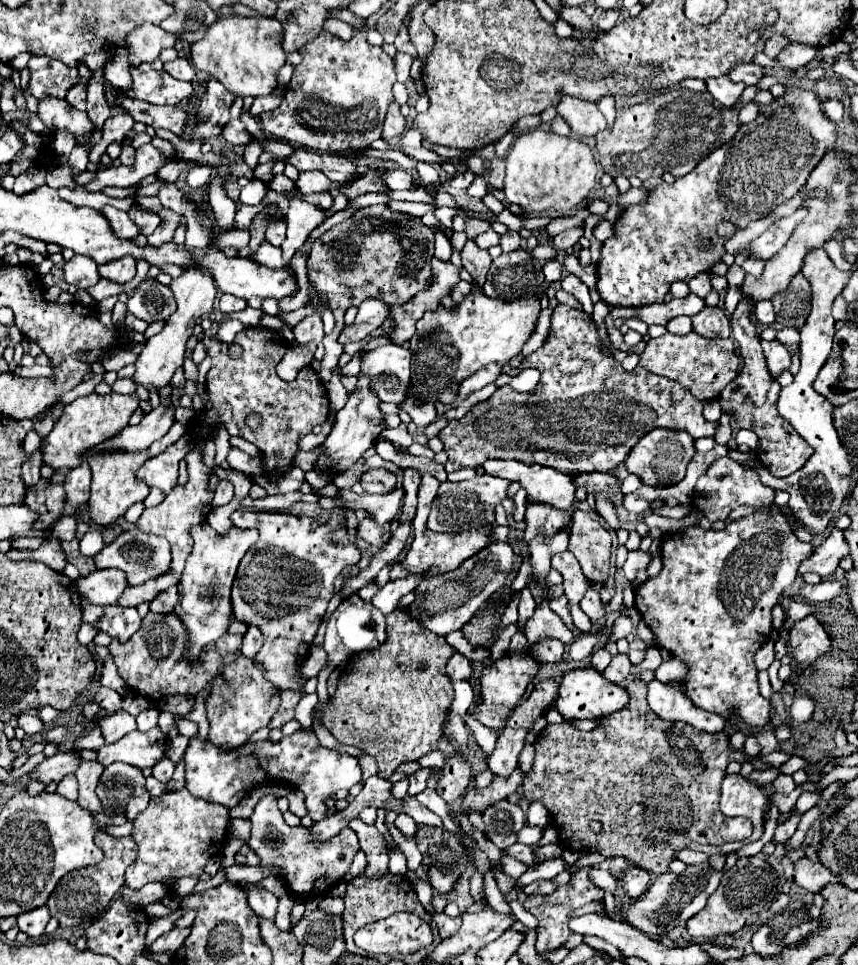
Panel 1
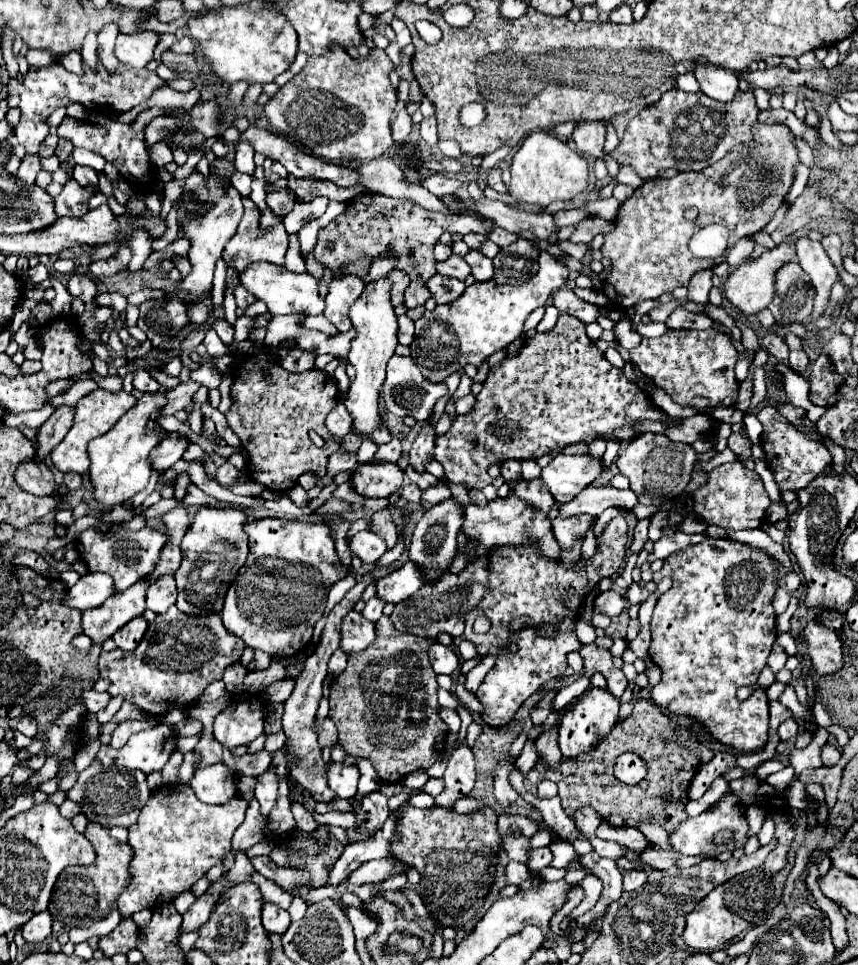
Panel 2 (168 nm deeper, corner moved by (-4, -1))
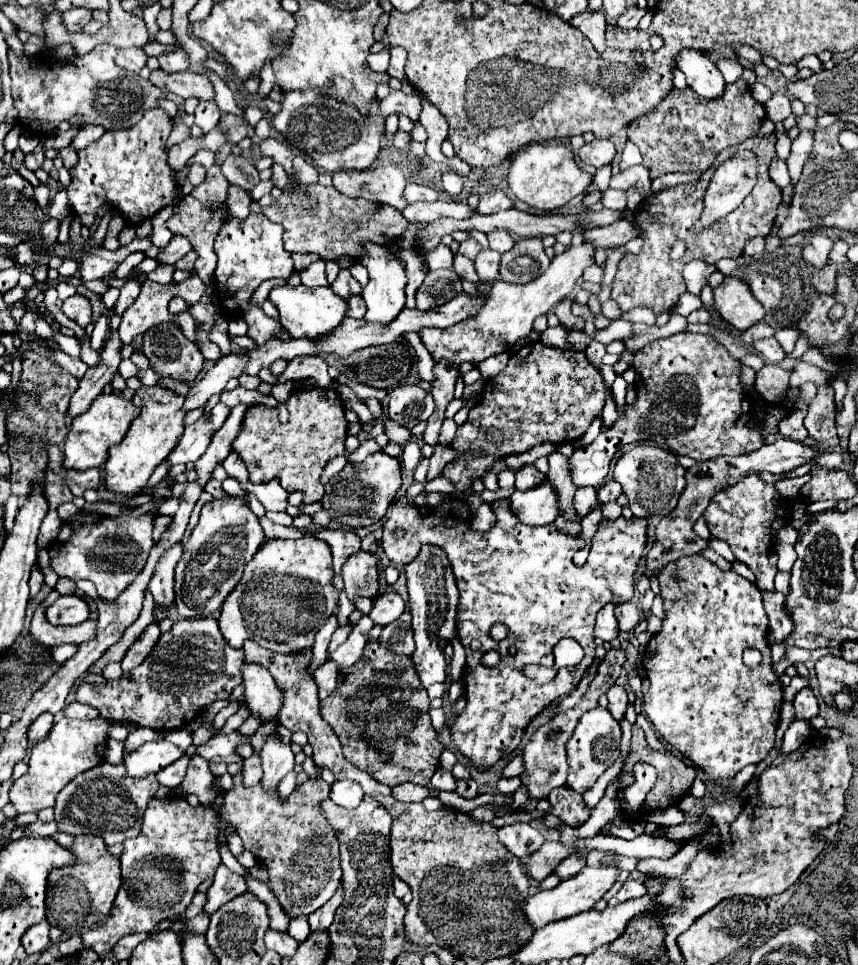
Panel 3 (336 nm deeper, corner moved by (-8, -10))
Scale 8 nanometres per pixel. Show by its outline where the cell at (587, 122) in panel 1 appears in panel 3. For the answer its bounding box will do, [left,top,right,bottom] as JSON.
[579,141,615,167]

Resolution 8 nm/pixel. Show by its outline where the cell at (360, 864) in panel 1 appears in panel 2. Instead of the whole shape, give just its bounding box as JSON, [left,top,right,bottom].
[347,858,407,884]

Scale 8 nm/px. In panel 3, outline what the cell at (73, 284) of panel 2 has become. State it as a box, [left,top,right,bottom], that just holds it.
[63,293,91,327]

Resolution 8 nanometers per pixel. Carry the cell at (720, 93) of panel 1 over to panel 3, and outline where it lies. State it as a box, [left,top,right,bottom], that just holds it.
[677,51,725,99]

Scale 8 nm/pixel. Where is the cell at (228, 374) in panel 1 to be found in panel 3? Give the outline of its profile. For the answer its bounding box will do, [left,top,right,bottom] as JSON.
[233,387,347,503]

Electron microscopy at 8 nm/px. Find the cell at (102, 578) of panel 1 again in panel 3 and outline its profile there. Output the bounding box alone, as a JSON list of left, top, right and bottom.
[47,595,91,625]

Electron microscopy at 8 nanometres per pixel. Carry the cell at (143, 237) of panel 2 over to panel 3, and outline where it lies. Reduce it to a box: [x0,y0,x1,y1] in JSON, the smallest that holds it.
[115,267,141,313]

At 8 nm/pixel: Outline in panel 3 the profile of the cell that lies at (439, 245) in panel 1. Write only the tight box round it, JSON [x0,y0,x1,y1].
[425,243,453,271]

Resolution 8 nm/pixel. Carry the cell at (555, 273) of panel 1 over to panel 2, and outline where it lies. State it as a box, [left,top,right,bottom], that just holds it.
[409,252,569,382]

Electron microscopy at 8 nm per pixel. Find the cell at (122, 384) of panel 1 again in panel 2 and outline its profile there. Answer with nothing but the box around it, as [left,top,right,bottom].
[87,370,123,392]

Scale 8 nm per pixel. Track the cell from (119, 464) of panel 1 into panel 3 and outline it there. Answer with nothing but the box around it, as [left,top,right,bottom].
[103,385,185,495]

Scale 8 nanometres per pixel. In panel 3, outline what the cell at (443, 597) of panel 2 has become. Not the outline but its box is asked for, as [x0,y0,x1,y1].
[379,611,415,655]

